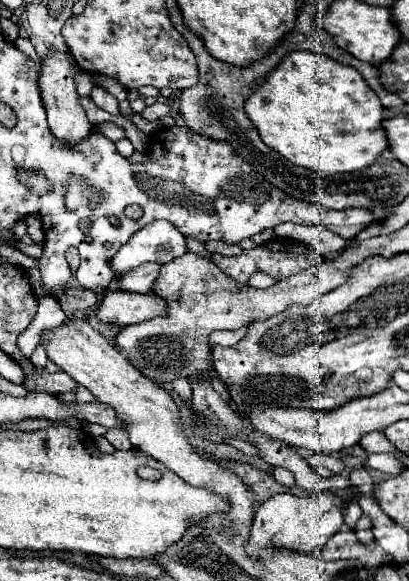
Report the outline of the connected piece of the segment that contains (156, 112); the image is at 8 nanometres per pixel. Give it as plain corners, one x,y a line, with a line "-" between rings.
172,94
166,102
154,102
154,104
146,106
146,108
142,110
142,116
144,116
146,120
158,120
158,118
162,118
162,116
166,116
166,114
170,112
174,100
176,100
176,96

